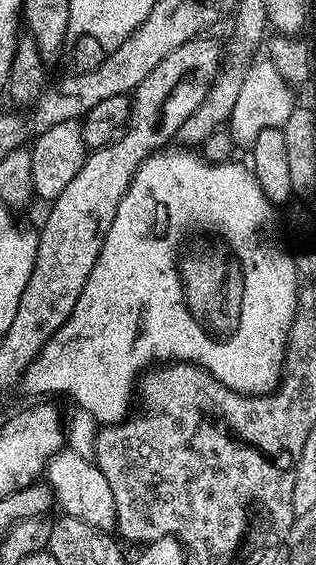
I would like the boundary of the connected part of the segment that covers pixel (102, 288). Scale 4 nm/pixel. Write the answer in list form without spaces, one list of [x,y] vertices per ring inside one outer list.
[[[159,150],[143,157],[125,196],[118,203],[114,220],[104,234],[94,268],[90,270],[90,278],[86,278],[86,286],[82,286],[82,294],[70,318],[46,342],[46,346],[34,361],[36,371],[40,374],[36,378],[37,383],[42,385],[48,394],[65,392],[66,395],[73,396],[76,399],[75,407],[92,415],[100,426],[119,424],[129,415],[128,407],[134,404],[134,389],[137,387],[138,377],[161,362],[196,364],[206,369],[215,380],[222,382],[230,390],[241,392],[243,396],[266,396],[269,392],[274,392],[276,385],[280,383],[284,357],[288,351],[288,335],[296,317],[298,273],[291,251],[285,245],[284,248],[280,245],[276,220],[272,217],[274,205],[265,198],[262,186],[245,165],[243,168],[240,164],[234,164],[235,162],[209,164],[195,151],[180,151],[184,152]]]

